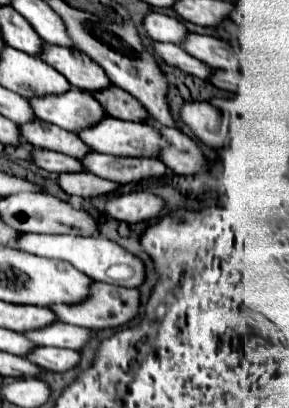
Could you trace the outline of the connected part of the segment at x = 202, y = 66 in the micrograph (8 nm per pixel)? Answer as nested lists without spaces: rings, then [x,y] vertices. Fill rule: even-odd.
[[[155,42],[155,44],[153,44],[153,50],[155,50],[155,54],[157,54],[163,62],[167,62],[167,64],[171,64],[171,66],[177,66],[177,68],[181,68],[183,72],[193,74],[193,76],[197,76],[197,78],[207,80],[207,78],[213,74],[213,68],[211,68],[211,66],[207,66],[205,62],[201,62],[201,60],[197,60],[197,58],[191,58],[191,54],[189,54],[187,50],[183,50],[181,46],[177,46],[177,44]]]

